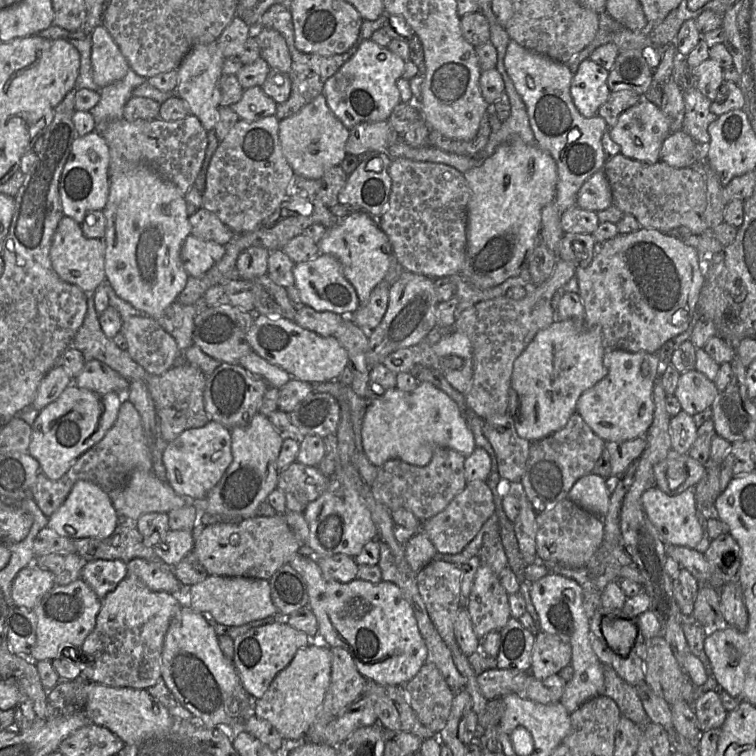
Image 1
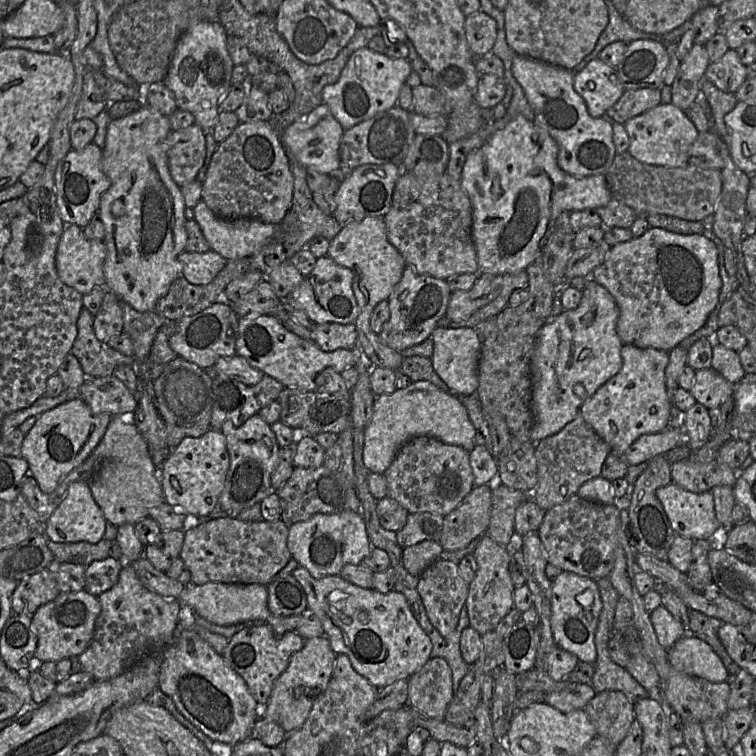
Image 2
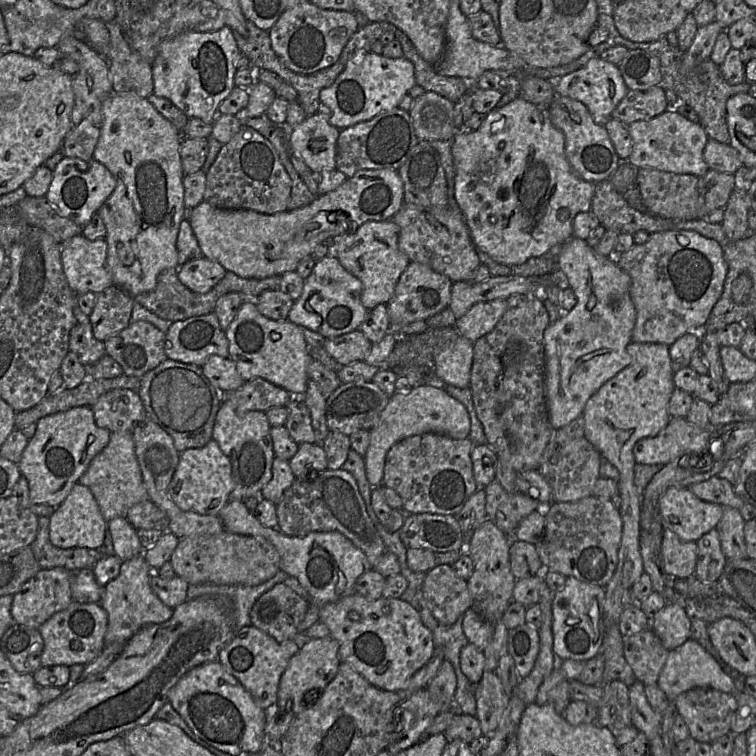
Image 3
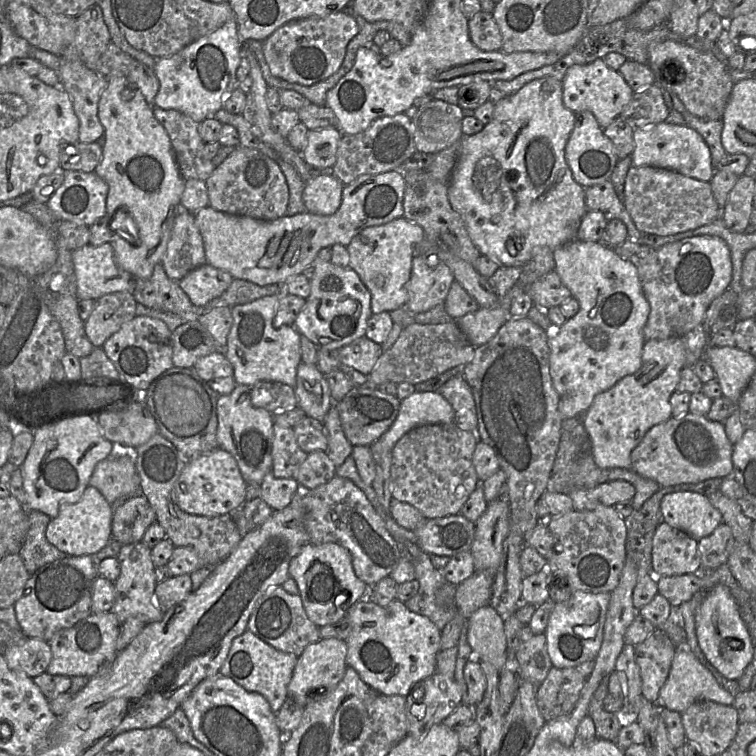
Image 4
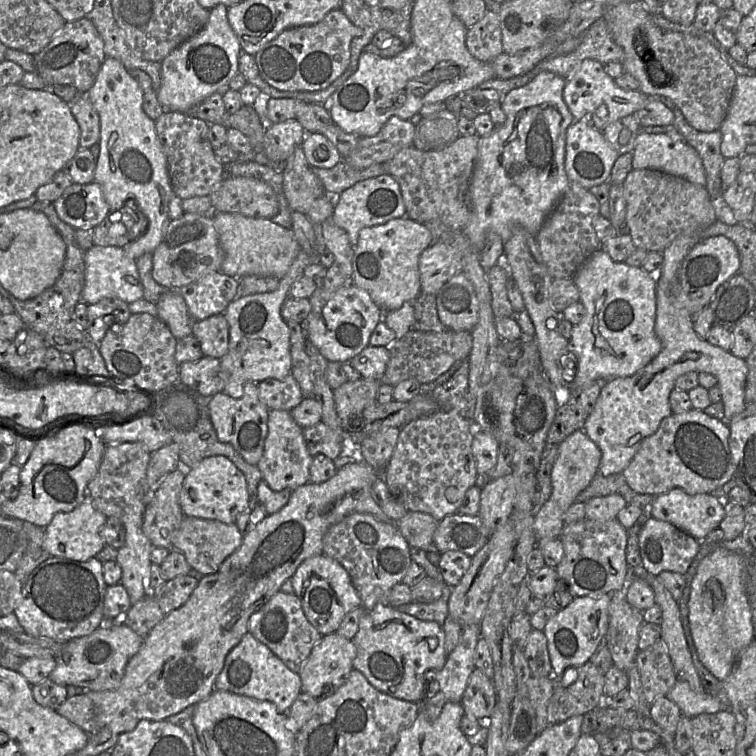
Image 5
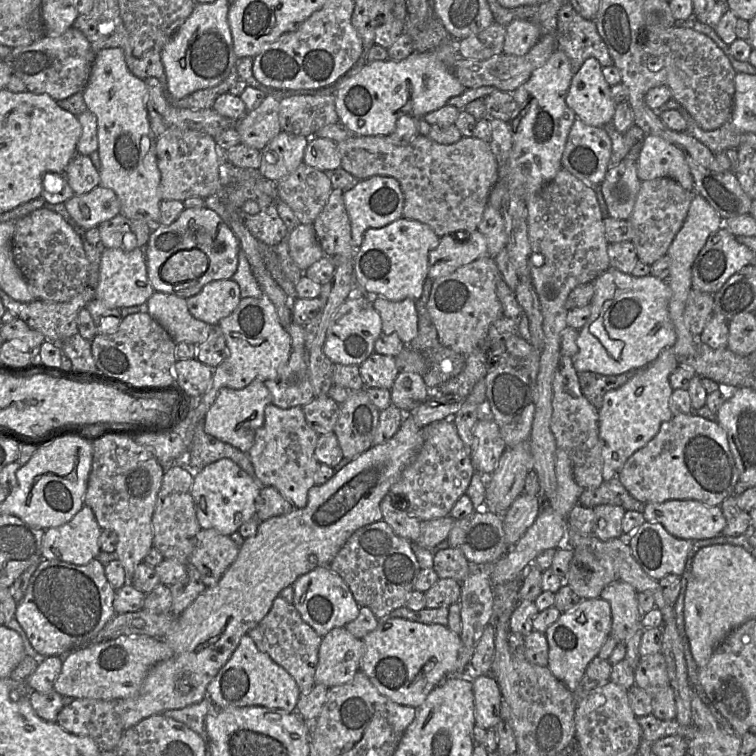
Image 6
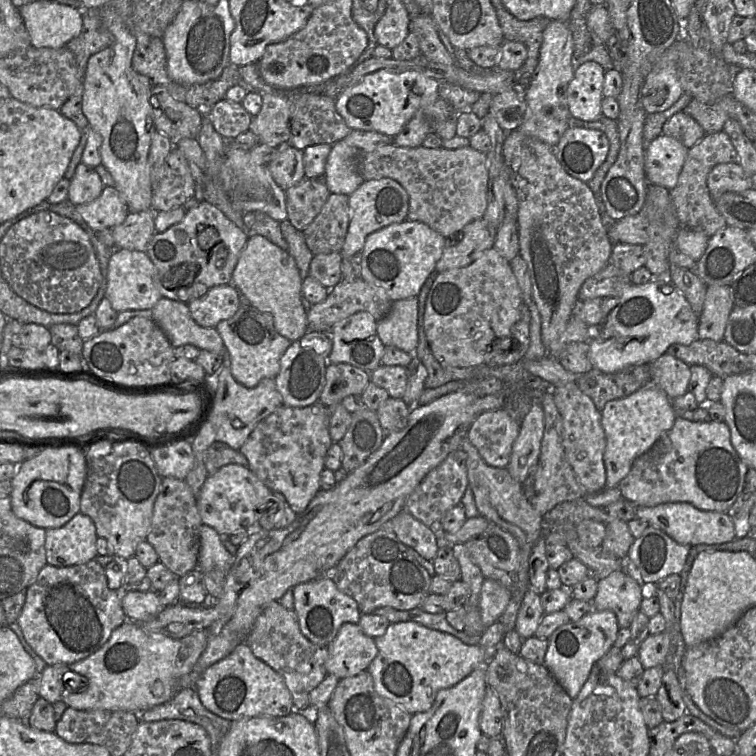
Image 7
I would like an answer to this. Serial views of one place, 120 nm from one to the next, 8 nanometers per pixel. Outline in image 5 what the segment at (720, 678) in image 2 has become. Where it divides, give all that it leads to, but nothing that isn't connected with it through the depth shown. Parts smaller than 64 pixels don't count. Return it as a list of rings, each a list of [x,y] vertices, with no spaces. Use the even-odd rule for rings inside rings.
[[[677,680],[666,696],[679,707],[682,715],[689,718],[703,713],[716,713],[723,709],[716,698],[706,692],[693,691],[685,681]]]

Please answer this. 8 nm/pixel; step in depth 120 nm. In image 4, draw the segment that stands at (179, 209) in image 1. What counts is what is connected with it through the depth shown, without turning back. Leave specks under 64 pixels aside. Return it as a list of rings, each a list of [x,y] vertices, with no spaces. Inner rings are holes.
[[[124,76],[107,77],[107,83],[98,103],[98,119],[104,128],[105,144],[95,173],[109,187],[106,213],[100,220],[111,218],[117,209],[125,207],[138,228],[135,244],[112,236],[114,258],[117,265],[134,280],[148,279],[155,265],[166,253],[176,207],[181,202],[185,180],[181,176],[171,140],[163,125],[153,115],[152,106],[138,86]],[[125,88],[134,91],[130,100],[122,98]]]

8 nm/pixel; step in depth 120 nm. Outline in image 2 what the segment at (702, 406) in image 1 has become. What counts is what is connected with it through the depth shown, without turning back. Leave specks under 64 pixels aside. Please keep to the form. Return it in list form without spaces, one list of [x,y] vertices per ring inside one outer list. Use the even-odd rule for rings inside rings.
[[[712,367],[695,371],[693,385],[689,392],[707,409],[719,408],[730,399],[733,393],[733,384],[729,383]]]

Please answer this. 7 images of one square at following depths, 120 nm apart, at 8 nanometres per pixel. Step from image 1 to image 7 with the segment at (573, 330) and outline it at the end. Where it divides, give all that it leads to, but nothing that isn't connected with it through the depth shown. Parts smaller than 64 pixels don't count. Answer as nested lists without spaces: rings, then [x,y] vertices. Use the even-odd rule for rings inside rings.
[[[670,274],[669,278],[654,278],[653,280],[649,281],[643,285],[635,285],[632,282],[627,284],[616,296],[603,298],[602,303],[602,319],[598,324],[598,335],[595,339],[591,340],[591,337],[588,336],[587,343],[590,344],[589,347],[589,359],[593,365],[593,368],[598,369],[605,373],[616,373],[623,369],[626,369],[633,365],[642,365],[644,363],[651,363],[652,361],[656,360],[664,353],[666,353],[667,349],[673,344],[682,344],[682,345],[689,345],[692,342],[699,339],[699,315],[696,314],[685,296],[682,292],[671,282]]]

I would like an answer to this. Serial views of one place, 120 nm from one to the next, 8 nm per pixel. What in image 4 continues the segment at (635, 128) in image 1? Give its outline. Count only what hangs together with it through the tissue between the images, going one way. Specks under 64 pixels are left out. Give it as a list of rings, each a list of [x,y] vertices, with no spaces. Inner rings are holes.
[[[660,122],[634,130],[635,149],[631,154],[634,167],[650,166],[676,171],[690,178],[710,182],[715,168],[708,145],[702,136],[687,125]]]

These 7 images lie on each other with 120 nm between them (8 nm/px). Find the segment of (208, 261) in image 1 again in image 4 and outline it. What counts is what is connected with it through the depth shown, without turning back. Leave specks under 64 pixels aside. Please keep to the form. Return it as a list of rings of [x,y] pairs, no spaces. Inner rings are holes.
[[[204,264],[179,281],[180,288],[195,306],[204,306],[222,295],[233,281],[226,271]]]

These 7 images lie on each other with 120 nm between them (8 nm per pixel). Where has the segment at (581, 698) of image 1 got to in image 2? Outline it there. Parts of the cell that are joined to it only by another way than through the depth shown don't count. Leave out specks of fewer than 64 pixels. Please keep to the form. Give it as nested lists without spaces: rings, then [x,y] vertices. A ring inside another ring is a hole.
[[[562,570],[552,581],[551,629],[556,645],[574,654],[579,661],[595,665],[597,659],[595,632],[602,606],[595,580]]]

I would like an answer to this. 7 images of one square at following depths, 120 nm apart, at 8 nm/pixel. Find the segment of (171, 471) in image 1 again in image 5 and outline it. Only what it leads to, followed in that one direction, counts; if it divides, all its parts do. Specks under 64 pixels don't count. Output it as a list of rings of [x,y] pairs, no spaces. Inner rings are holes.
[[[226,456],[203,459],[185,475],[179,495],[180,506],[186,516],[235,523],[248,506],[251,495],[244,474]]]

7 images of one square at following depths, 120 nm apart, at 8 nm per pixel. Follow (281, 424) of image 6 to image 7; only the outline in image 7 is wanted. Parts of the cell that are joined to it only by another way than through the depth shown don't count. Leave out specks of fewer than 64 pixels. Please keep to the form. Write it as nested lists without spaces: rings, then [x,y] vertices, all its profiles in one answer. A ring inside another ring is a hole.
[[[321,402],[302,408],[283,405],[255,427],[239,450],[248,460],[248,469],[272,492],[281,493],[298,515],[321,489],[325,456],[333,444],[329,420],[329,410]]]

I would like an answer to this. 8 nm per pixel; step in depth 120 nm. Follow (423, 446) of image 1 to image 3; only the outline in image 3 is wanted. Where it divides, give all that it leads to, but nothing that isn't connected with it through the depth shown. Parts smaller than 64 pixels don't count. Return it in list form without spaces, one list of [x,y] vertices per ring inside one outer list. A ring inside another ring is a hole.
[[[434,386],[412,387],[390,396],[378,424],[369,431],[370,442],[364,456],[366,476],[372,487],[383,485],[385,459],[389,449],[398,441],[427,432],[440,433],[456,439],[469,437],[470,417],[465,406]]]

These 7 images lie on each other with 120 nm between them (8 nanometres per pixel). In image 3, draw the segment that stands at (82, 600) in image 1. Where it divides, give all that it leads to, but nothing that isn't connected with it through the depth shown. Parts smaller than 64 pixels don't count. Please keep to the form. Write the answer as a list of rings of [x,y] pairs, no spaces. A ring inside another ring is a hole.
[[[73,601],[66,609],[52,615],[39,628],[44,641],[41,666],[50,667],[74,664],[86,665],[95,660],[102,652],[108,616],[99,603],[78,603]]]

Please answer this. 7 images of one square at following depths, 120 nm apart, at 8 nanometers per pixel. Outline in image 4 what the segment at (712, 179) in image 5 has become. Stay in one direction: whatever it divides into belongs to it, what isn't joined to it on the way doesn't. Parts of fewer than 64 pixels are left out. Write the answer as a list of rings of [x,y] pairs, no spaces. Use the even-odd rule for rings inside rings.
[[[670,94],[670,96],[672,98],[673,109],[683,116],[685,124],[696,130],[708,145],[713,167],[718,169],[718,166],[727,154],[721,142],[723,120],[702,120],[689,113],[678,96],[674,94]]]

